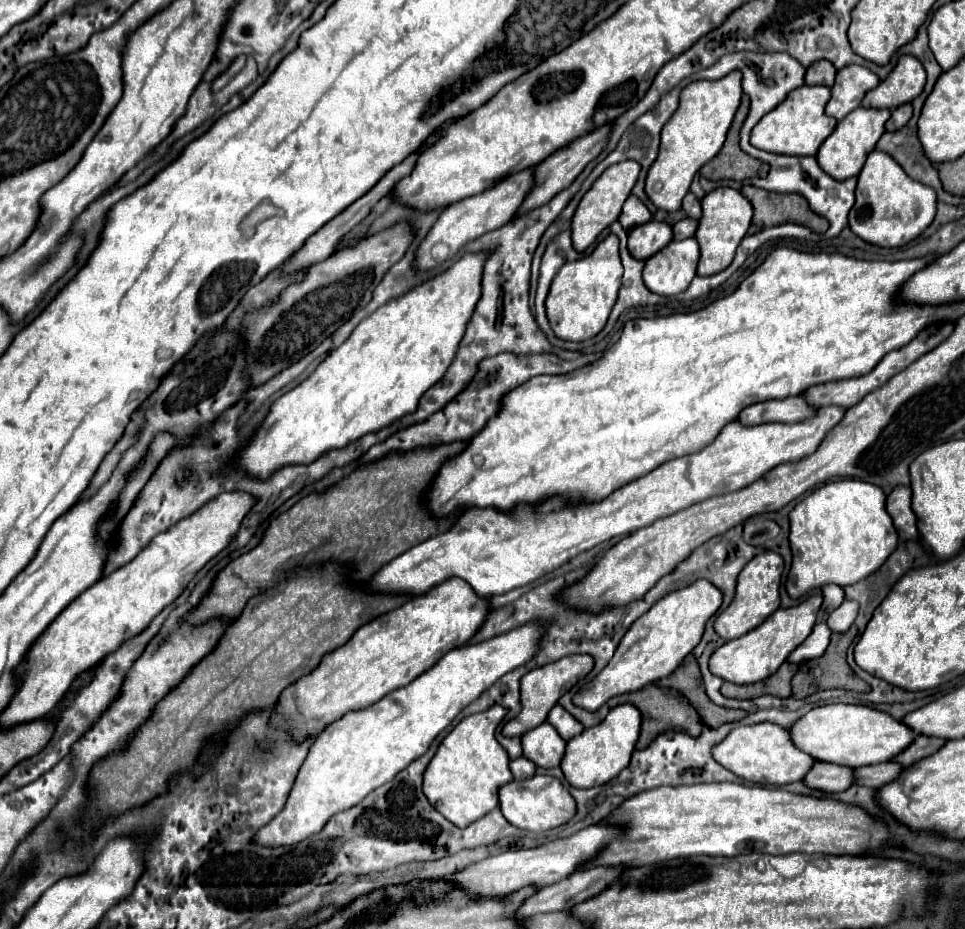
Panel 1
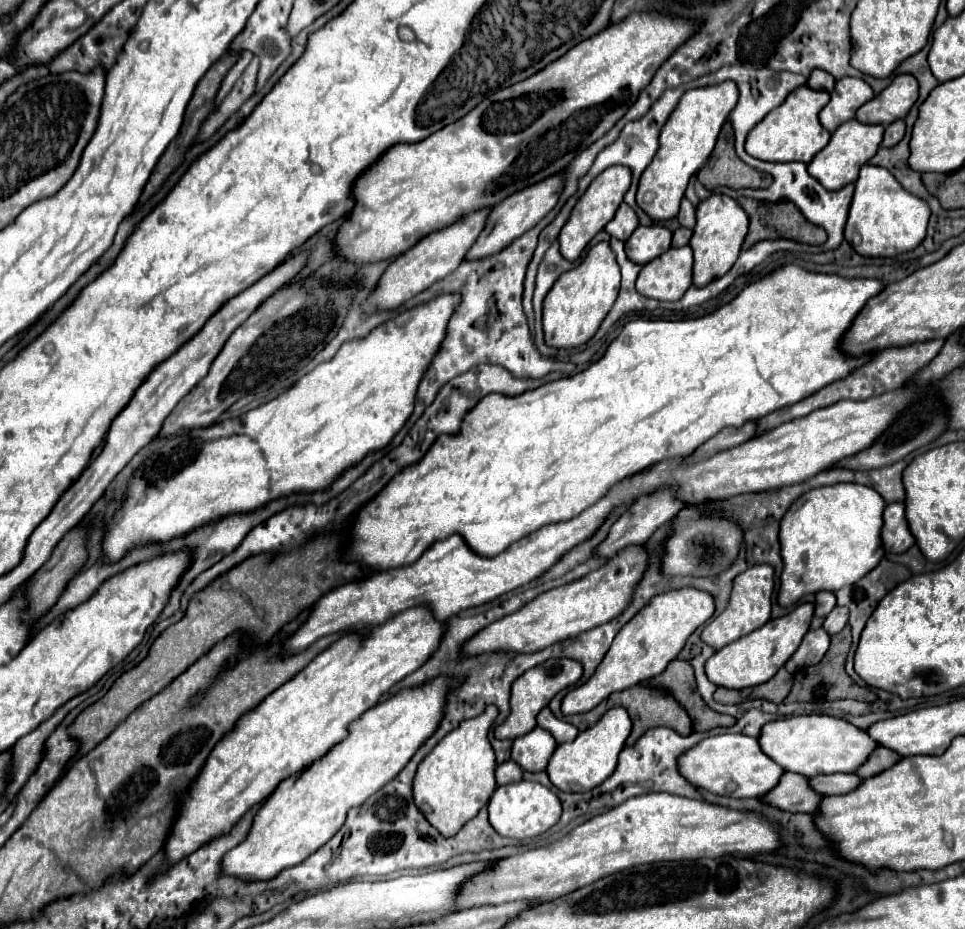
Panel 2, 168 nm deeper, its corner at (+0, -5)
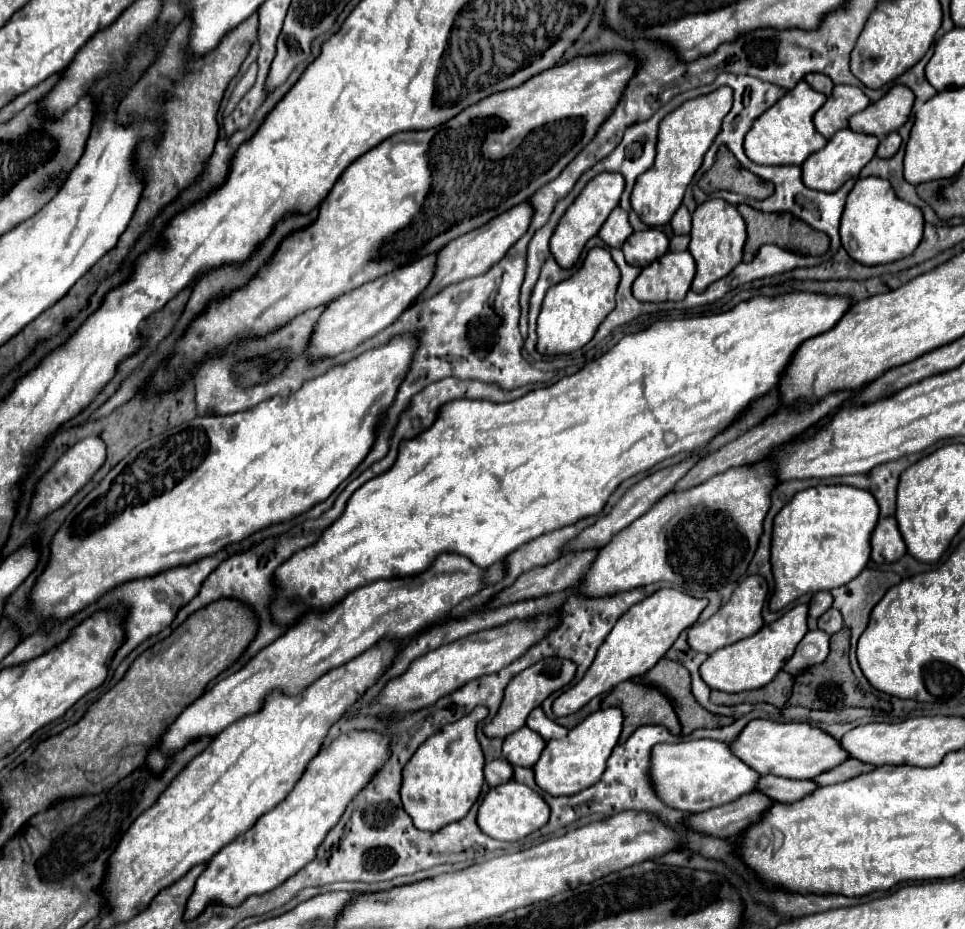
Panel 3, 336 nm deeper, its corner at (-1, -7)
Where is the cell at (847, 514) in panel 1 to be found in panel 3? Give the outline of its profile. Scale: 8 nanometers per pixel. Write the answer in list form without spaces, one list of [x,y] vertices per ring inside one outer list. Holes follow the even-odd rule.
[[[817,485],[799,491],[779,513],[773,525],[771,541],[771,565],[775,577],[775,591],[769,599],[771,611],[781,611],[805,593],[831,591],[833,587],[843,587],[855,579],[871,559],[871,533],[879,521],[879,505],[875,497],[863,489],[849,485]]]

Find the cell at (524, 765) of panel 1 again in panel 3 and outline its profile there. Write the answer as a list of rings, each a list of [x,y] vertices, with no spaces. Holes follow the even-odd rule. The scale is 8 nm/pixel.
[[[495,759],[491,763],[485,765],[485,781],[491,785],[491,787],[497,787],[497,785],[503,785],[507,781],[513,779],[513,765],[507,763],[507,759]]]

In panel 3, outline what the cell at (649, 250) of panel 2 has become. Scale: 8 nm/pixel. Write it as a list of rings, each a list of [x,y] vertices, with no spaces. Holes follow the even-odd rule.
[[[647,229],[647,231],[633,233],[623,245],[625,261],[629,265],[639,265],[639,267],[647,267],[655,259],[663,257],[667,249],[669,249],[669,239],[659,229]]]

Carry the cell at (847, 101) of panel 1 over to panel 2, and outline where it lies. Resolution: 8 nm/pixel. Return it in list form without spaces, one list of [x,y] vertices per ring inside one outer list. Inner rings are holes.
[[[844,77],[836,81],[834,91],[830,93],[830,103],[820,111],[820,123],[830,133],[836,131],[842,123],[854,119],[856,109],[868,103],[874,97],[870,85],[858,77]]]

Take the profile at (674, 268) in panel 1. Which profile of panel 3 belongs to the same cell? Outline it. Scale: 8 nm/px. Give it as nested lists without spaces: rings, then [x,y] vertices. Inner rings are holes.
[[[689,251],[659,257],[647,265],[633,283],[633,295],[639,301],[681,301],[691,289],[695,277],[695,259]]]

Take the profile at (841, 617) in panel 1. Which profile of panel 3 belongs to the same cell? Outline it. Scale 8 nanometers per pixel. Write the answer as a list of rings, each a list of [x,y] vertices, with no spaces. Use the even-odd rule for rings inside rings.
[[[831,609],[819,617],[819,629],[825,631],[827,635],[837,633],[841,627],[843,627],[843,617],[837,609]]]

